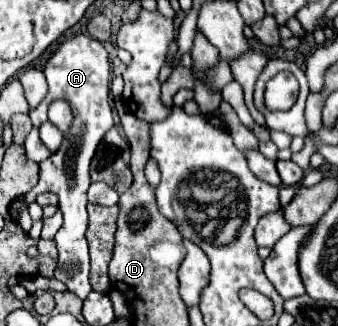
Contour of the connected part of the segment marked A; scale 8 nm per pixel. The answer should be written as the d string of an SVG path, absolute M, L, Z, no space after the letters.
M77 35L65 41L45 65L45 77L49 83L49 93L45 101L41 101L39 107L29 111L29 117L33 119L35 127L41 127L41 123L47 121L47 107L55 99L67 101L73 111L73 127L69 131L69 137L63 139L57 153L53 153L49 159L45 159L39 165L41 167L39 183L25 195L25 201L31 203L39 193L45 191L59 195L59 207L63 211L65 221L54 237L59 249L59 265L55 271L55 279L63 281L69 287L69 291L75 293L79 299L85 299L93 291L89 283L89 245L85 239L85 231L87 231L85 205L87 205L87 189L91 185L89 163L105 133L114 126L112 109L109 107L109 69L111 65L107 59L107 49L97 39L89 35Z

